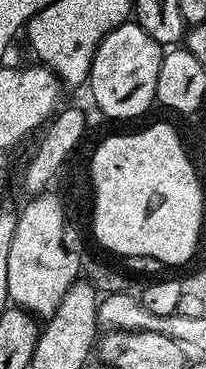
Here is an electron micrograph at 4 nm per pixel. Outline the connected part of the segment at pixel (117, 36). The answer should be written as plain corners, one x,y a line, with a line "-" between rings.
121,22
104,41
92,59
87,87
92,88
92,100
112,120
132,120
148,107
153,107
158,86
158,66
162,45
135,22

